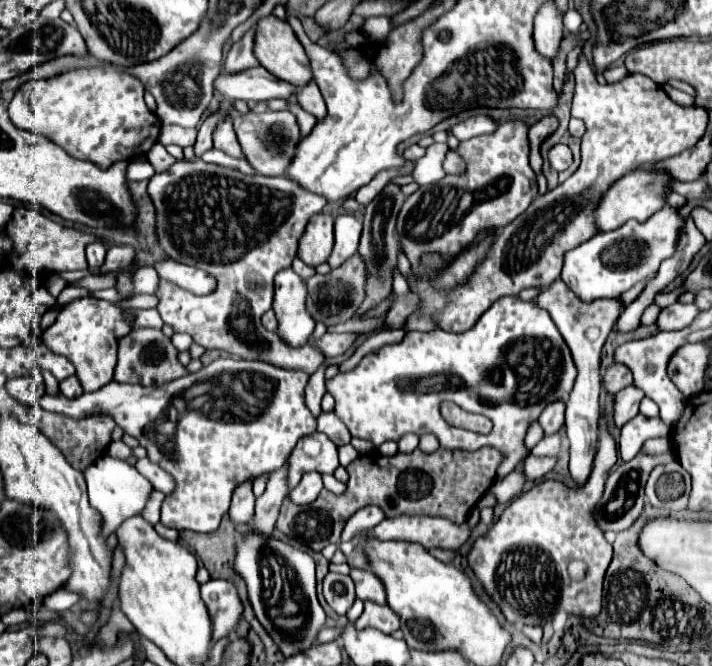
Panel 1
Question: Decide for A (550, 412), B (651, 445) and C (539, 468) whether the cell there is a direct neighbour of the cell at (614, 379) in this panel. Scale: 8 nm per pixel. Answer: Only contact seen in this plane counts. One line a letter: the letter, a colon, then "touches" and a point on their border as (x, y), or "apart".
A: apart
B: apart
C: apart

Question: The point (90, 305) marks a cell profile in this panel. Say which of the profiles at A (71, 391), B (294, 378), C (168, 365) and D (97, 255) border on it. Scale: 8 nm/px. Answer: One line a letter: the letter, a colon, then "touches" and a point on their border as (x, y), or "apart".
A: touches (79, 382)
B: touches (98, 388)
C: touches (116, 351)
D: apart

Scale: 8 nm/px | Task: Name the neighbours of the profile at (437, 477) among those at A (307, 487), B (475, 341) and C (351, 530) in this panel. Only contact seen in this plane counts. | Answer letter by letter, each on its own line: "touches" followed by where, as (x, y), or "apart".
A: touches (307, 503)
B: touches (476, 450)
C: touches (362, 508)

